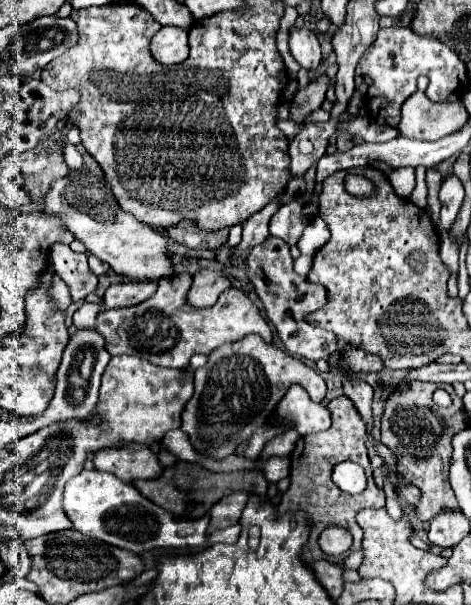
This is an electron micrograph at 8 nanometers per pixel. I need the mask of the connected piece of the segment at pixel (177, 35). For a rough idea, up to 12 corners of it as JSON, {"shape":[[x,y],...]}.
{"shape":[[160,28],[150,54],[162,66],[188,58],[188,30]]}

